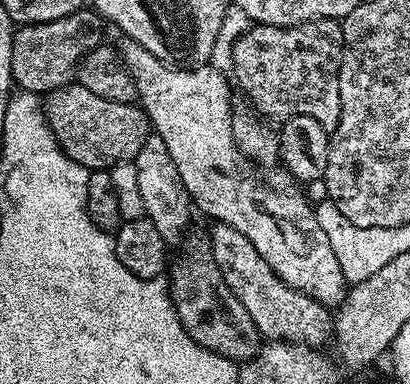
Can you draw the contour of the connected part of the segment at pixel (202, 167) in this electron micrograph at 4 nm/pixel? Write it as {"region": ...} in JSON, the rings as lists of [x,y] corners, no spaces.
{"region":[[[128,38],[122,39],[119,44],[119,55],[121,60],[129,67],[130,74],[135,78],[135,86],[137,87],[137,100],[140,107],[144,108],[145,113],[149,116],[149,123],[152,131],[159,137],[163,138],[163,142],[167,145],[167,154],[171,154],[171,162],[175,162],[175,166],[179,169],[179,178],[183,178],[183,186],[187,190],[192,207],[197,208],[201,212],[206,212],[210,216],[210,221],[218,224],[230,224],[235,230],[239,230],[239,234],[243,234],[243,238],[247,238],[247,242],[251,242],[251,246],[255,246],[255,250],[259,250],[259,254],[263,254],[263,262],[267,262],[267,266],[271,266],[271,270],[275,270],[275,274],[279,274],[279,278],[283,278],[283,282],[287,282],[287,286],[291,286],[295,290],[299,290],[303,294],[307,294],[311,298],[315,298],[321,304],[326,306],[340,305],[345,299],[347,291],[347,281],[343,270],[339,266],[339,260],[335,258],[335,252],[331,250],[331,244],[327,242],[327,236],[323,234],[323,230],[317,221],[317,213],[307,203],[305,193],[299,187],[298,181],[294,180],[288,172],[278,170],[273,176],[273,184],[260,184],[247,169],[241,165],[243,161],[243,153],[237,146],[237,139],[233,137],[233,121],[234,113],[229,113],[233,108],[233,92],[230,81],[227,79],[226,73],[219,72],[212,66],[174,66],[167,64],[165,61],[155,58],[155,54],[151,54],[151,50],[143,50],[143,46],[139,46],[139,42]]]}

